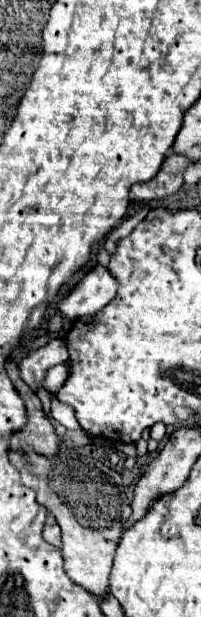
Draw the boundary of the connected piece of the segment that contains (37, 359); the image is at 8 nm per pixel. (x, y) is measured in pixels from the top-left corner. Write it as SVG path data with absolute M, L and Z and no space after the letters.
M50 339L44 347L32 351L28 357L20 363L20 377L30 389L44 387L44 379L50 367L54 367L60 361L68 359L68 351L64 347L62 339Z

